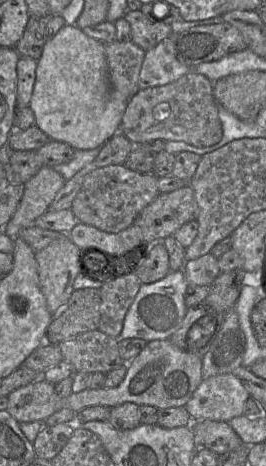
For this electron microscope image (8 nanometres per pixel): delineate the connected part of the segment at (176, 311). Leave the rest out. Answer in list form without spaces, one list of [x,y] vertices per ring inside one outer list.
[[[182,270],[170,271],[155,283],[142,284],[127,311],[118,339],[139,338],[146,342],[169,339],[179,329],[187,312],[185,294],[188,285]]]

